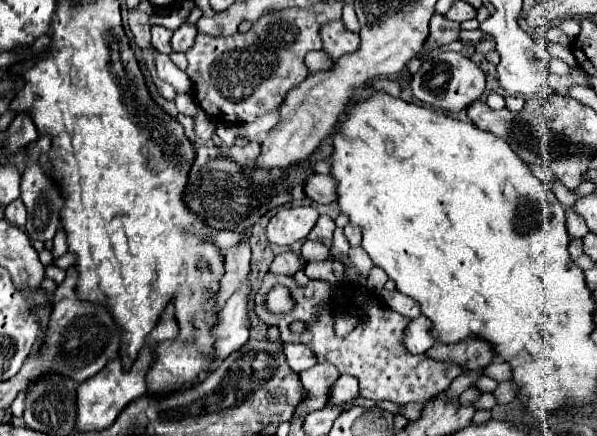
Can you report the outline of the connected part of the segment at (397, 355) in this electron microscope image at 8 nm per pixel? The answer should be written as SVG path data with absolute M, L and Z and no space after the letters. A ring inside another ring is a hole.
M266 274L262 288L264 294L274 288L274 286L286 286L292 300L294 300L294 308L290 310L290 314L282 314L282 316L274 316L270 312L266 312L266 296L260 296L260 320L264 320L268 326L278 326L280 334L282 334L282 342L292 342L292 344L306 344L310 346L320 362L330 362L334 364L340 374L352 374L358 378L360 382L360 396L362 398L372 398L372 400L390 400L394 404L410 404L410 402L426 402L432 400L434 396L442 394L450 382L462 374L462 368L456 364L444 364L444 362L436 362L430 360L424 354L410 354L406 352L406 348L402 346L402 336L404 336L404 328L410 322L410 318L392 312L390 308L386 308L376 296L364 292L364 290L354 290L356 294L350 296L346 292L346 286L334 286L328 282L320 282L320 280L310 280L306 288L298 288L292 276L276 276L276 274ZM326 298L330 300L328 304ZM338 300L342 302L352 302L354 308L358 308L360 312L364 310L368 322L366 324L358 324L354 328L354 332L348 334L348 338L338 338L334 334L334 312ZM318 306L318 310L316 310ZM314 312L320 312L318 320L314 320ZM294 322L304 322L308 326L308 330L298 336L290 332L290 326Z

